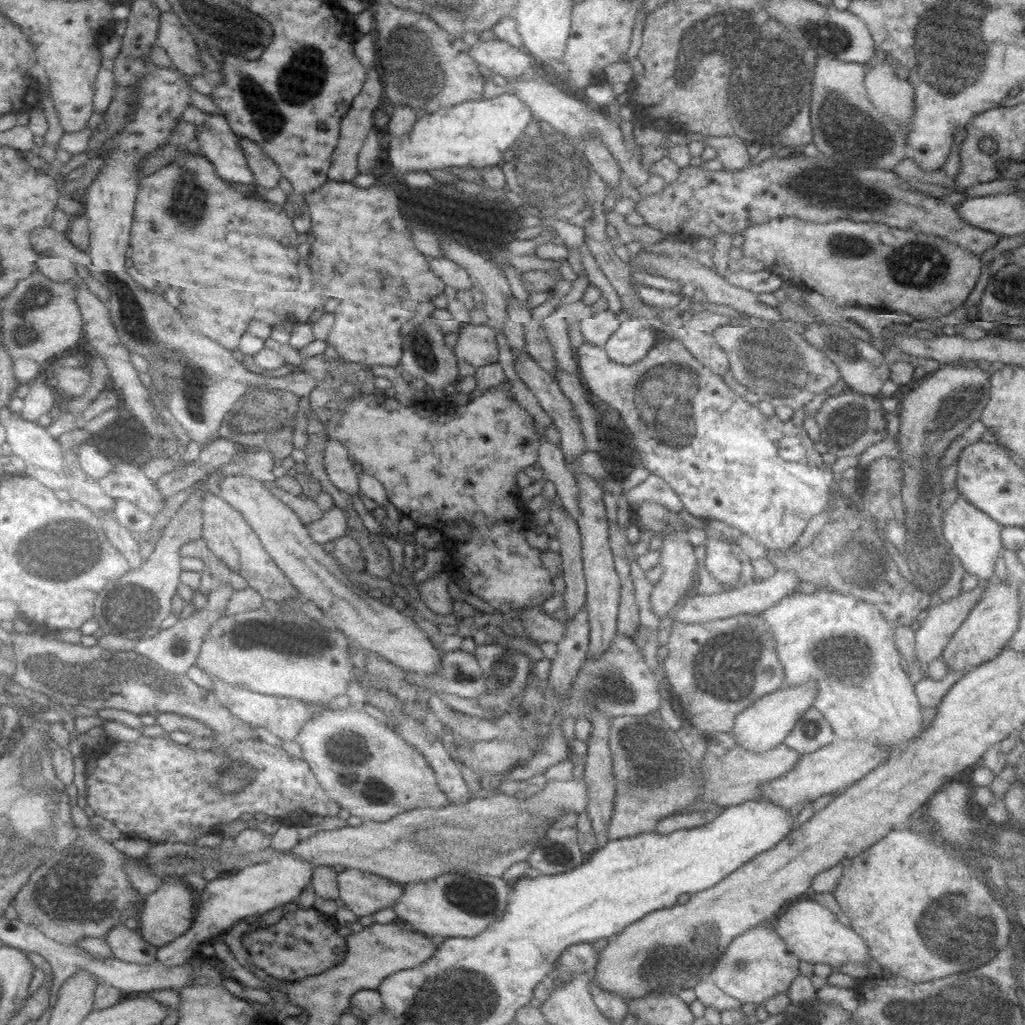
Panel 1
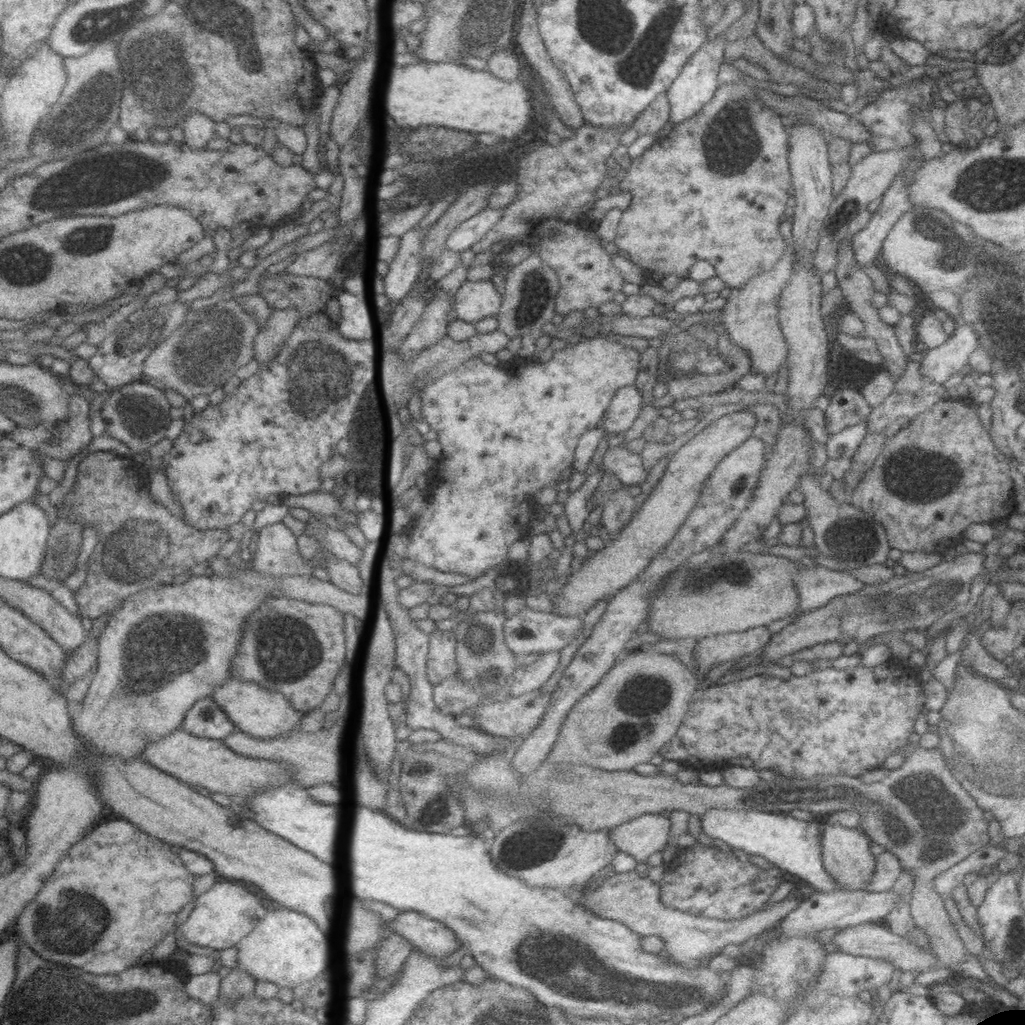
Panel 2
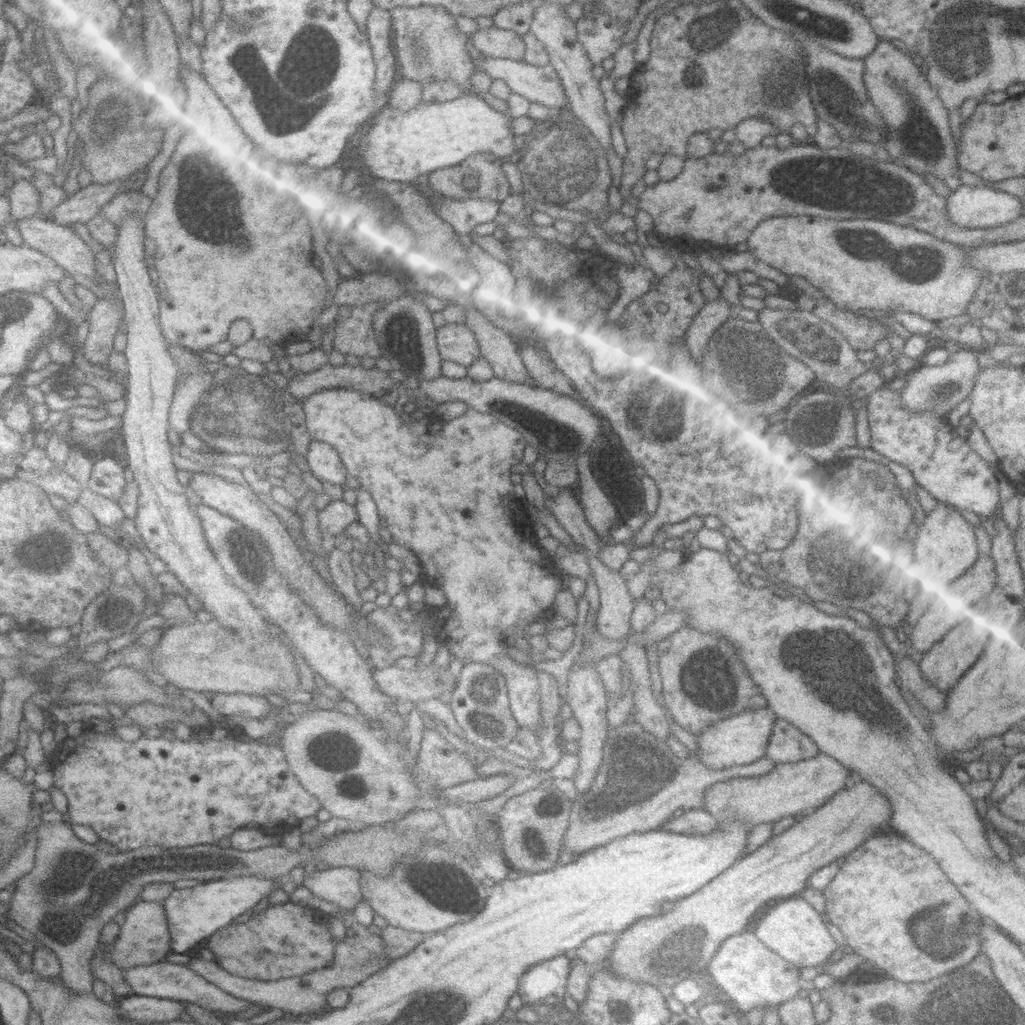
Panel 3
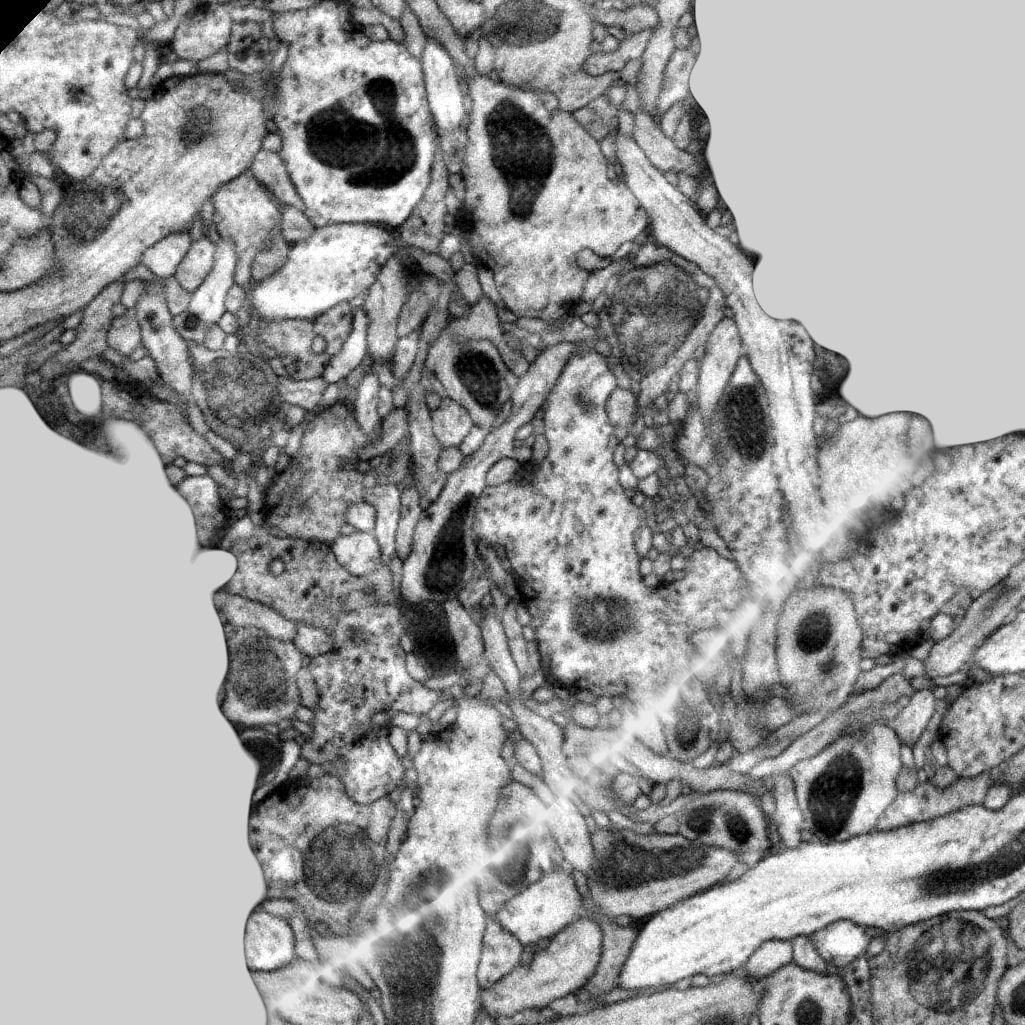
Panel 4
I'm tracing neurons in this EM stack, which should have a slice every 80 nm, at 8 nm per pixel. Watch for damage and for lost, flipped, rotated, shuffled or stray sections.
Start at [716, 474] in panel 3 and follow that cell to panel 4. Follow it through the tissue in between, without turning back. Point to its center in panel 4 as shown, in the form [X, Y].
[364, 683]

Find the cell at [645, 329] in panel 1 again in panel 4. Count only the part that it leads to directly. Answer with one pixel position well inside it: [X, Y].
[358, 553]

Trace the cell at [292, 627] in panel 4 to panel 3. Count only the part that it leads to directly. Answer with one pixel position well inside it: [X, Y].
[714, 314]

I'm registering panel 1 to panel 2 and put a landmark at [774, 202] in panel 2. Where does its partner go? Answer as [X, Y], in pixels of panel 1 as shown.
[145, 264]

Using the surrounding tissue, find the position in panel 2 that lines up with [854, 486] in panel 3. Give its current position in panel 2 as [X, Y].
[109, 480]

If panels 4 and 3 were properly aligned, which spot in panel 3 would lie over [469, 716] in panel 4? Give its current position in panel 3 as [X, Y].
[650, 558]

